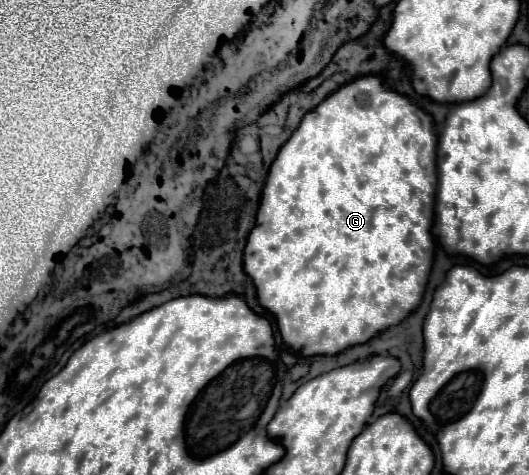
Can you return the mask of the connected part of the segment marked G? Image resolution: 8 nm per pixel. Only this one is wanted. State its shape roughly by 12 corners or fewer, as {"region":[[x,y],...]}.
{"region":[[374,75],[306,113],[244,271],[338,355],[420,305],[432,119]]}

